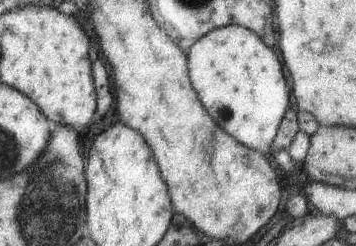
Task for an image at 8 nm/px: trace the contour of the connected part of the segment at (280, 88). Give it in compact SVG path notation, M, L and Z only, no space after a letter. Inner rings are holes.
M230 24L210 30L189 47L187 58L189 78L192 85L210 114L210 117L236 141L263 154L273 150L273 141L278 133L282 118L287 109L293 106L291 87L286 83L284 67L276 51L262 41L262 38L247 27Z

